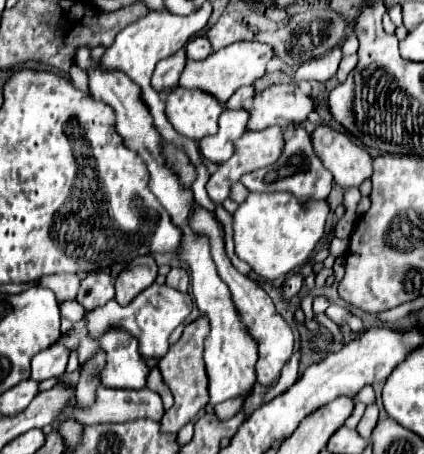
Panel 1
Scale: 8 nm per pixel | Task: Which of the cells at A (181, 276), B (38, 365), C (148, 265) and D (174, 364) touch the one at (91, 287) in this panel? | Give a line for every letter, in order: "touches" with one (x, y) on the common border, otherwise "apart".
A: apart
B: apart
C: touches (114, 287)
D: apart

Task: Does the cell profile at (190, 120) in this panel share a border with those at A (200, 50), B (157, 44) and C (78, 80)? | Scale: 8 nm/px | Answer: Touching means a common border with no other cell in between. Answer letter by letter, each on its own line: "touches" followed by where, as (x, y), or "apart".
A: apart
B: touches (174, 127)
C: apart

